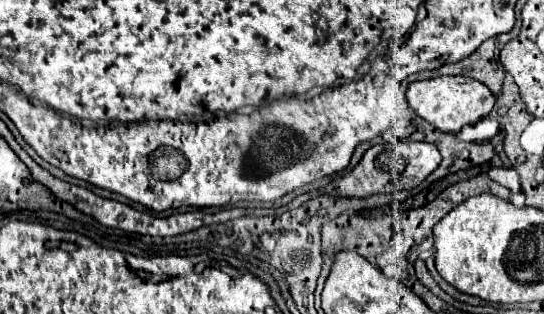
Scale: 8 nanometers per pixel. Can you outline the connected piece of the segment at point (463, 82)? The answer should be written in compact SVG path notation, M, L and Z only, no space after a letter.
M461 75L413 81L407 89L407 101L419 117L423 117L433 127L445 133L459 133L465 125L475 125L479 119L487 117L495 107L495 97L483 83Z

